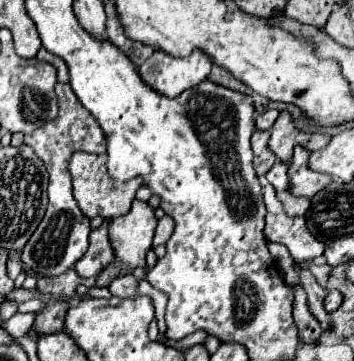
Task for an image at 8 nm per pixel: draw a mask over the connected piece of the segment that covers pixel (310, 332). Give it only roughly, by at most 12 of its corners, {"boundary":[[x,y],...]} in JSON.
{"boundary":[[293,286],[293,320],[305,342],[315,342],[323,328],[309,312],[301,286]]}

